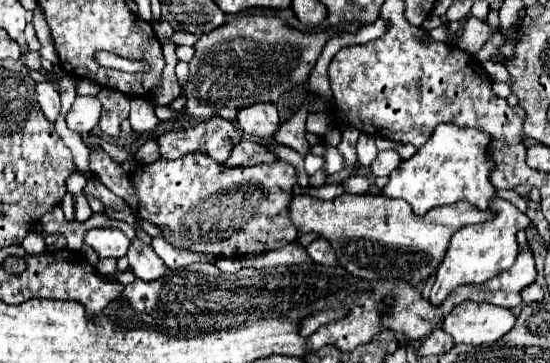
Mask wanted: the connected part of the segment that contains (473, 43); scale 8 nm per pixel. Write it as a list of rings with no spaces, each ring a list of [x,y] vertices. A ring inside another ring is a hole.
[[[470,18],[468,24],[466,24],[466,28],[464,28],[464,34],[460,36],[458,48],[474,56],[488,42],[490,36],[492,36],[492,28],[488,26],[486,20]]]

